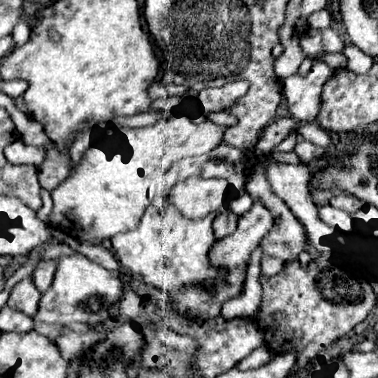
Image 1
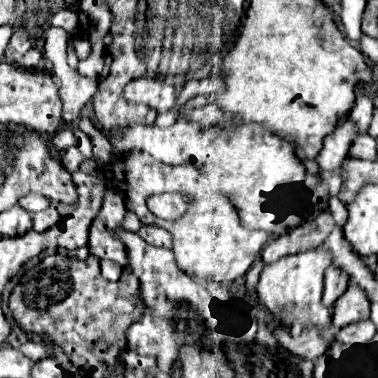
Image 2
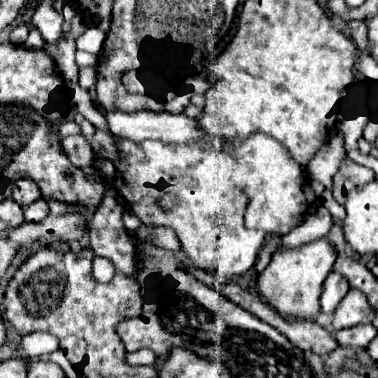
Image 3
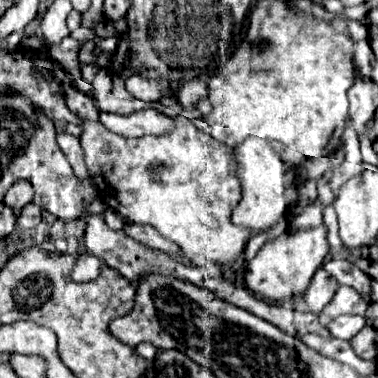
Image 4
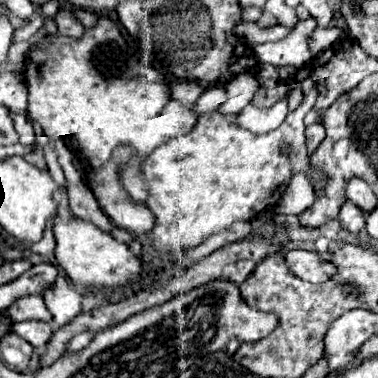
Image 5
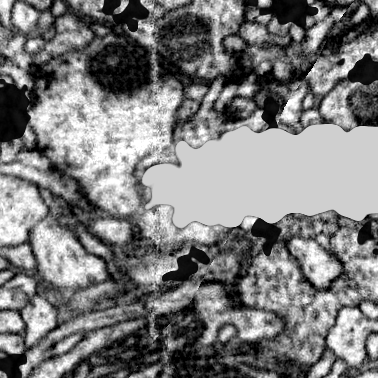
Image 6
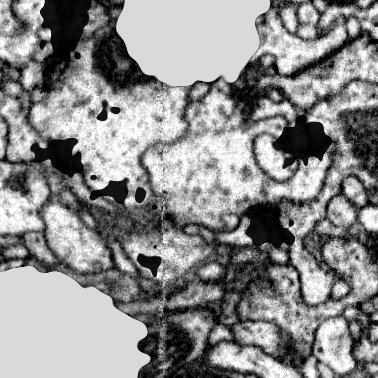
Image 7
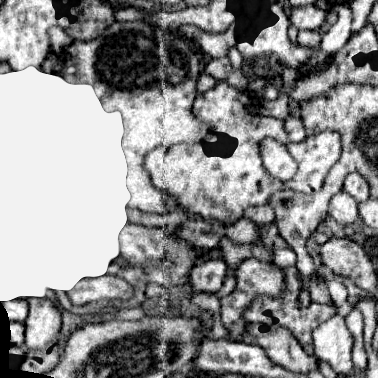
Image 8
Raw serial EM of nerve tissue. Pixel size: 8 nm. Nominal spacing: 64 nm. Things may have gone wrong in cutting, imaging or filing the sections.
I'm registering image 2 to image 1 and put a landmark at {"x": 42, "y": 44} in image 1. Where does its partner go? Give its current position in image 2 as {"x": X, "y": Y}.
{"x": 338, "y": 48}

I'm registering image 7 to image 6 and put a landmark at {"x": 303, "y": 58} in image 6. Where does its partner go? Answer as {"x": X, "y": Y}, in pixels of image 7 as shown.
{"x": 306, "y": 52}

